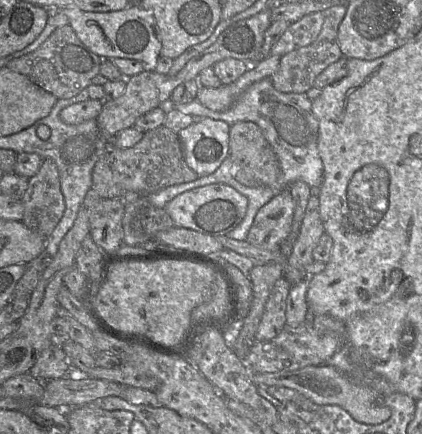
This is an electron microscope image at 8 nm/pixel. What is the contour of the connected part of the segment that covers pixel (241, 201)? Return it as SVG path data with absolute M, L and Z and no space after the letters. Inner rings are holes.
M215 183L177 195L165 210L177 228L188 228L213 237L226 236L243 220L248 199L229 185Z

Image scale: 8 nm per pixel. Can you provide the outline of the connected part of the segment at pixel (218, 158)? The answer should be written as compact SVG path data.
M203 118L177 133L184 159L199 177L214 173L228 156L229 130L224 121Z

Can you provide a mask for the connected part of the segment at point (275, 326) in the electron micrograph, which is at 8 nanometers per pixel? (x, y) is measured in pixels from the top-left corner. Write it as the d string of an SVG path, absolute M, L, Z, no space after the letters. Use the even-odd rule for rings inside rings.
M285 277L280 278L274 285L265 304L255 341L271 340L286 326L286 301L290 288L290 283Z

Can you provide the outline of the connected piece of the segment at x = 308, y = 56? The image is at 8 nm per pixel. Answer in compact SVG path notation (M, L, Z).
M340 2L324 11L324 22L321 31L310 45L295 49L280 58L280 64L270 77L274 88L281 93L306 93L313 87L316 77L330 64L342 58L343 54L338 42L338 28L342 22L347 7Z

